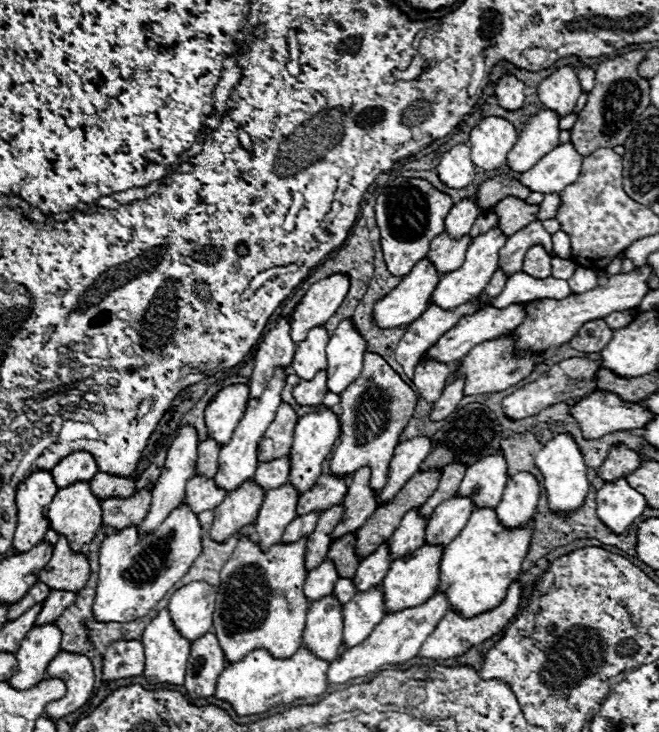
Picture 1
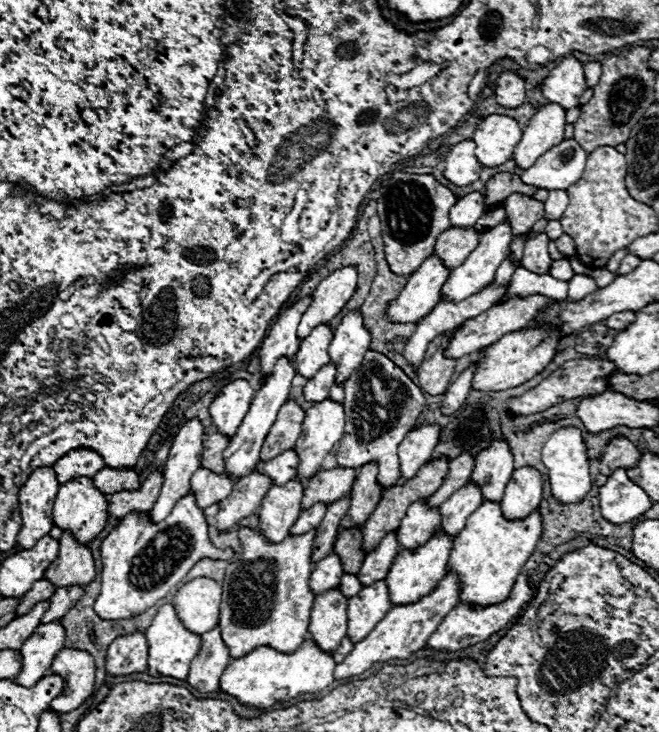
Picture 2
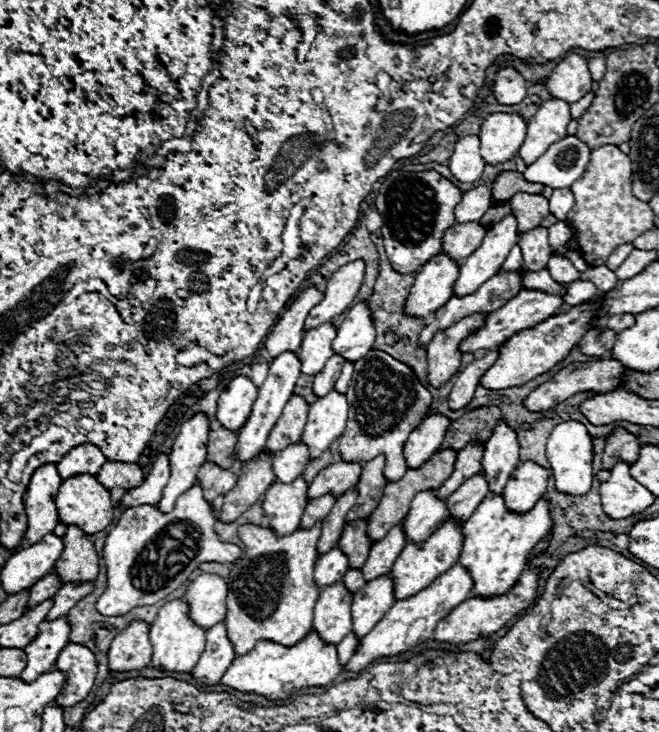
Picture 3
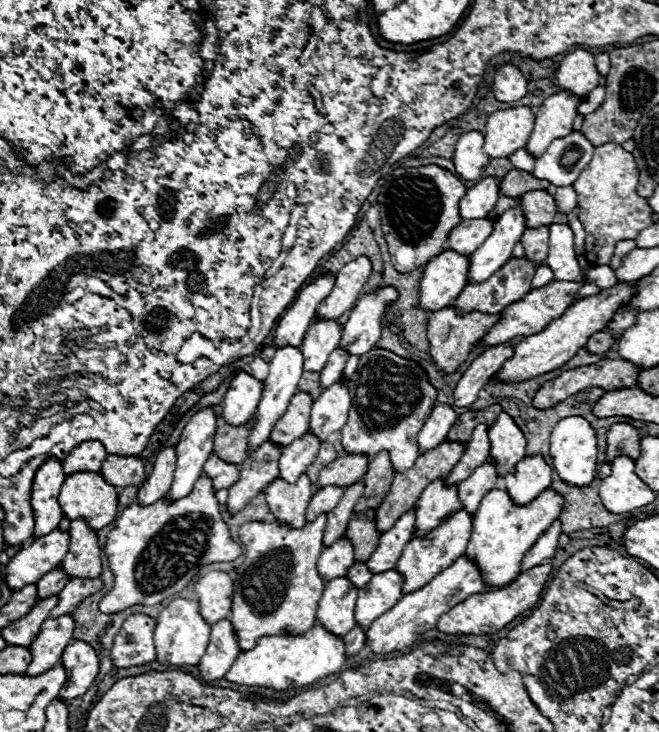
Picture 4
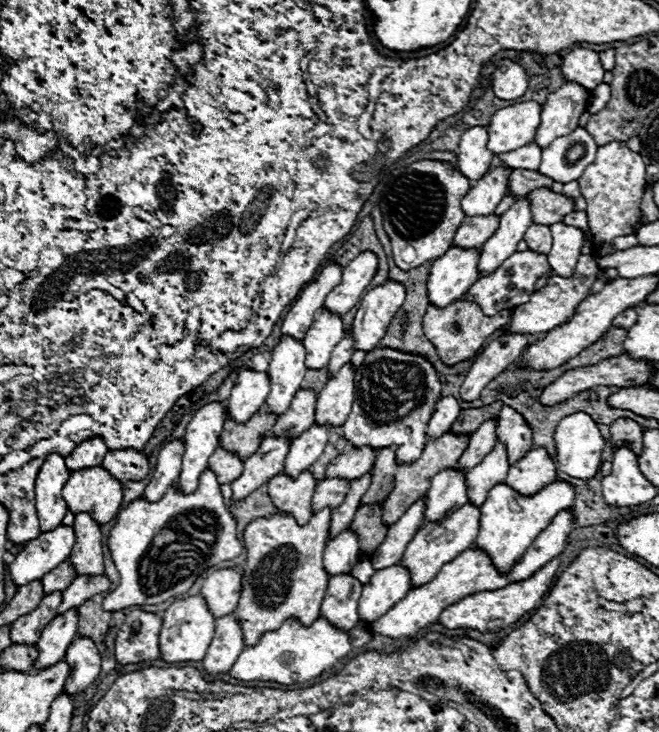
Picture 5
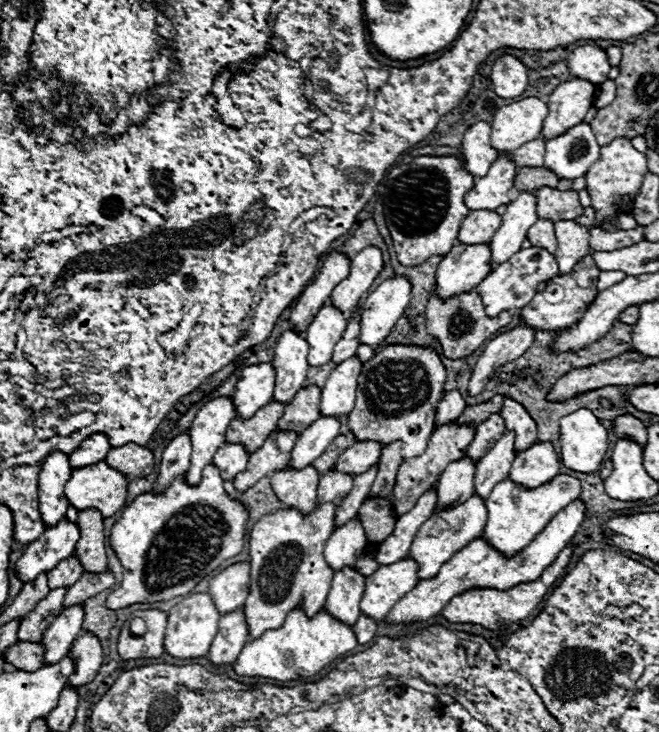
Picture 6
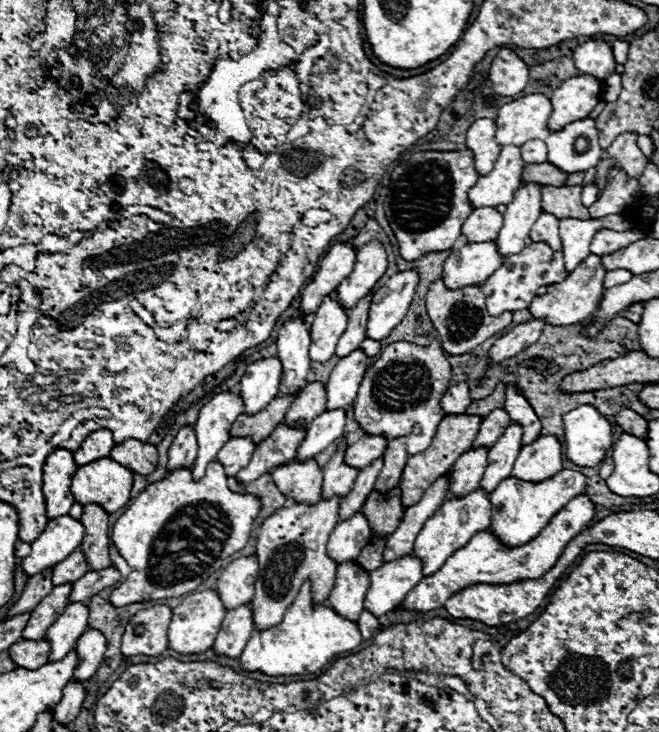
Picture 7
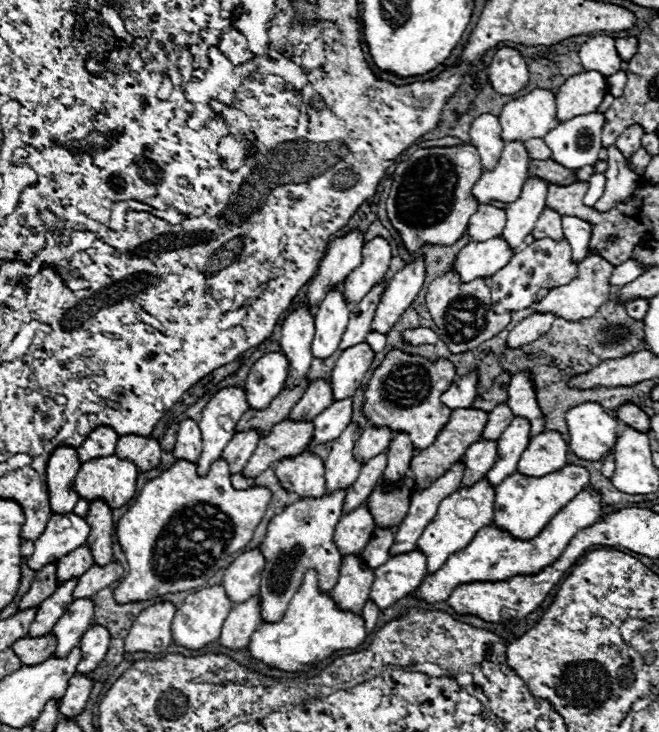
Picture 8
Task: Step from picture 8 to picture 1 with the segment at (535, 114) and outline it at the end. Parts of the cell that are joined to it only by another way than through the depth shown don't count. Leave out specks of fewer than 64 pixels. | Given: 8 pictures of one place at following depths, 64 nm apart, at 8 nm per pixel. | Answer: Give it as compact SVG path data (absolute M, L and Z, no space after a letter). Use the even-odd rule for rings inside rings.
M500 116L482 118L470 132L472 162L482 170L496 170L506 162L508 152L518 140L518 130L512 122Z

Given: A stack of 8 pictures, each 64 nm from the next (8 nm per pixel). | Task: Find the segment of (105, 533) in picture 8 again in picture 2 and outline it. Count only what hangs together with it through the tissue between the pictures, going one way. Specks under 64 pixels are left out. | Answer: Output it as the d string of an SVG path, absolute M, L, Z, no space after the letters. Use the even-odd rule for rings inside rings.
M66 530L60 538L58 560L50 564L44 578L60 586L86 586L94 580L96 566L94 556L88 544L78 544L70 530Z

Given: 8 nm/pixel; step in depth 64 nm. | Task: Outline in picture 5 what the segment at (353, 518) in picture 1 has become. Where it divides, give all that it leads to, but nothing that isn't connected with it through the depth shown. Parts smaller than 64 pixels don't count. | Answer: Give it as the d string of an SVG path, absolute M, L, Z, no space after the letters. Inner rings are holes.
M396 446L390 448L382 448L376 454L376 462L372 466L372 484L366 492L366 496L362 498L362 504L376 504L376 502L384 502L388 498L388 494L392 492L394 486L394 474L398 468L396 462Z

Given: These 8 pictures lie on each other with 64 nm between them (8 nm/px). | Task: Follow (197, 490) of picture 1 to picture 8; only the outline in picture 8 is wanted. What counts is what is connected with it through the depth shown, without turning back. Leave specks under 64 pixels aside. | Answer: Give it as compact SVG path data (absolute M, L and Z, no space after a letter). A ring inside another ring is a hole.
M244 430L244 432L234 434L230 444L222 452L222 460L226 458L226 462L230 464L232 472L242 472L244 470L244 466L248 464L250 456L256 450L258 440L260 440L258 430Z

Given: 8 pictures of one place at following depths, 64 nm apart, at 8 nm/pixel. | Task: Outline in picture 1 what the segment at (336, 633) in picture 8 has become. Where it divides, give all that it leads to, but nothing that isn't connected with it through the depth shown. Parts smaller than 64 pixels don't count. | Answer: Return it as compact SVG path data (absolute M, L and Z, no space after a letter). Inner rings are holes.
M300 648L290 658L274 658L268 650L254 650L246 654L242 660L228 664L218 678L216 696L222 700L228 700L234 710L240 716L248 714L260 714L270 710L278 704L288 704L296 698L310 698L320 696L328 688L326 672L330 668L330 662L316 658L308 648Z

